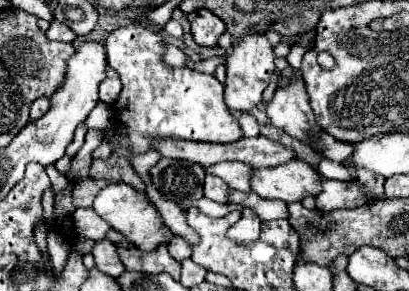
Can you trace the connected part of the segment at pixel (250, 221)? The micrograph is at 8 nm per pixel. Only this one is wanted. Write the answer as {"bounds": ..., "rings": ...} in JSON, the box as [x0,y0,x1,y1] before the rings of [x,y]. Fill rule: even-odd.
{"bounds":[228,208,260,242],"rings":[[[244,208],[244,214],[242,214],[242,220],[240,224],[232,226],[232,230],[228,232],[230,238],[238,240],[238,242],[250,242],[250,240],[256,240],[260,234],[260,218],[258,214],[252,210],[252,208]]]}

